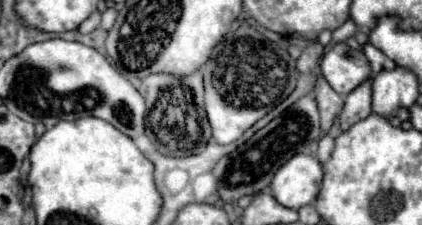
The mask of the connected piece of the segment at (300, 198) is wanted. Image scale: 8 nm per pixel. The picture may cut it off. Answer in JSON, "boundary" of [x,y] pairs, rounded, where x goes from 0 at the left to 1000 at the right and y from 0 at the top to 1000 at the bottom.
{"boundary":[[[735,684],[692,693],[640,818],[645,871],[678,924],[716,924],[749,889],[763,818],[763,738]]]}

